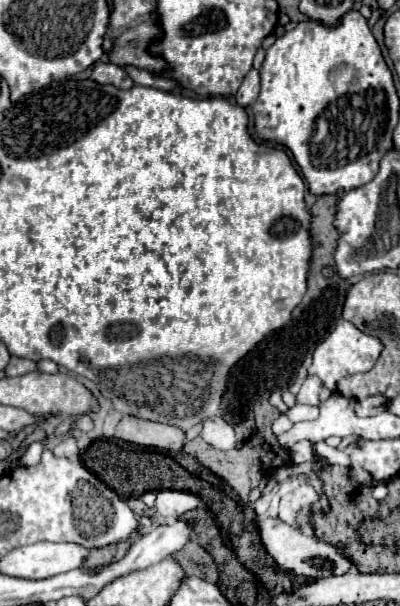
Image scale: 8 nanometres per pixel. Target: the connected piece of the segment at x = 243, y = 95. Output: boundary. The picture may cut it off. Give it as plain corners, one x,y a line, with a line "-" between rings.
252,68
246,74
246,78
244,78
244,82
236,94
236,102
240,106
250,106
250,104
254,104
258,94
260,94
260,72
256,68

